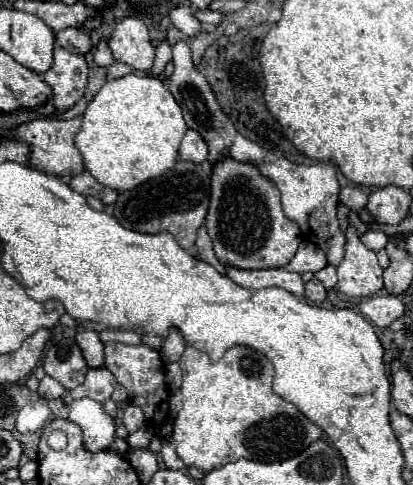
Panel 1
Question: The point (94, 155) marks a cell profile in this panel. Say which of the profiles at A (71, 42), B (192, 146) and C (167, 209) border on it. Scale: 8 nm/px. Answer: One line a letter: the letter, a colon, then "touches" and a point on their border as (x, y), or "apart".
A: apart
B: touches (180, 143)
C: touches (150, 179)

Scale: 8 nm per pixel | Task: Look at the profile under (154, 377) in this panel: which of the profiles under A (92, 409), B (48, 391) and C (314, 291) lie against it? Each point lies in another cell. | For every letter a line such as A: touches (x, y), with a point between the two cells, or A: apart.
A: apart
B: apart
C: apart

